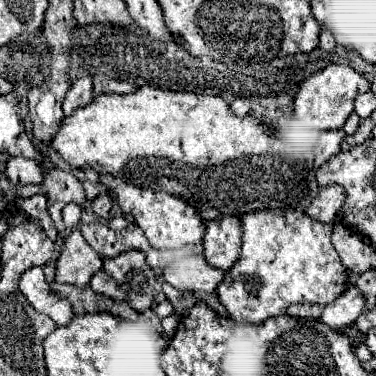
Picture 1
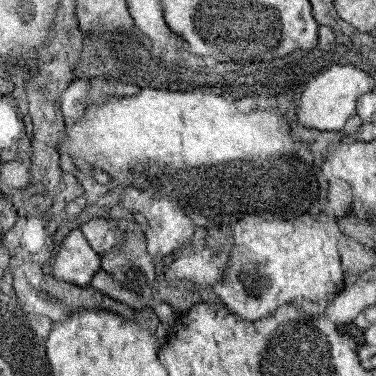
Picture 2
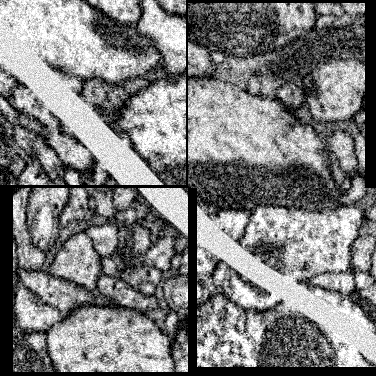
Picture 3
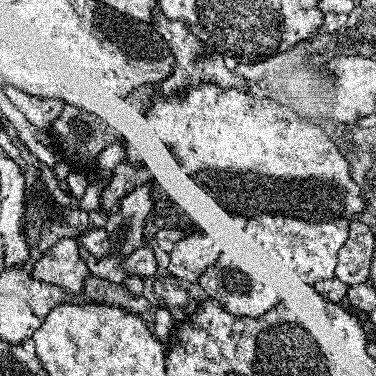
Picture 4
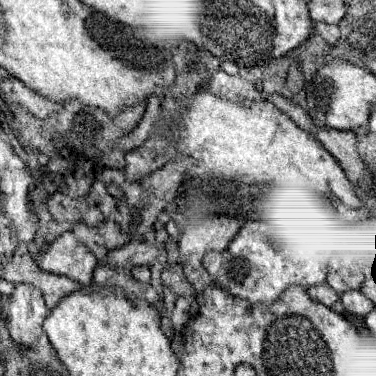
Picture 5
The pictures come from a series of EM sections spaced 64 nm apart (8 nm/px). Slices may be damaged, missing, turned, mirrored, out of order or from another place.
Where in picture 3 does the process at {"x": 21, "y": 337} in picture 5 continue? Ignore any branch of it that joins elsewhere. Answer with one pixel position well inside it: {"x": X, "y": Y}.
{"x": 30, "y": 316}

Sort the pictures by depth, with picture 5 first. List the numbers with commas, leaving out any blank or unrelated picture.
5, 4, 3, 2, 1

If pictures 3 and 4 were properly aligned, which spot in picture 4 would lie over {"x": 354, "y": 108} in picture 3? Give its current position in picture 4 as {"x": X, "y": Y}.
{"x": 363, "y": 108}

